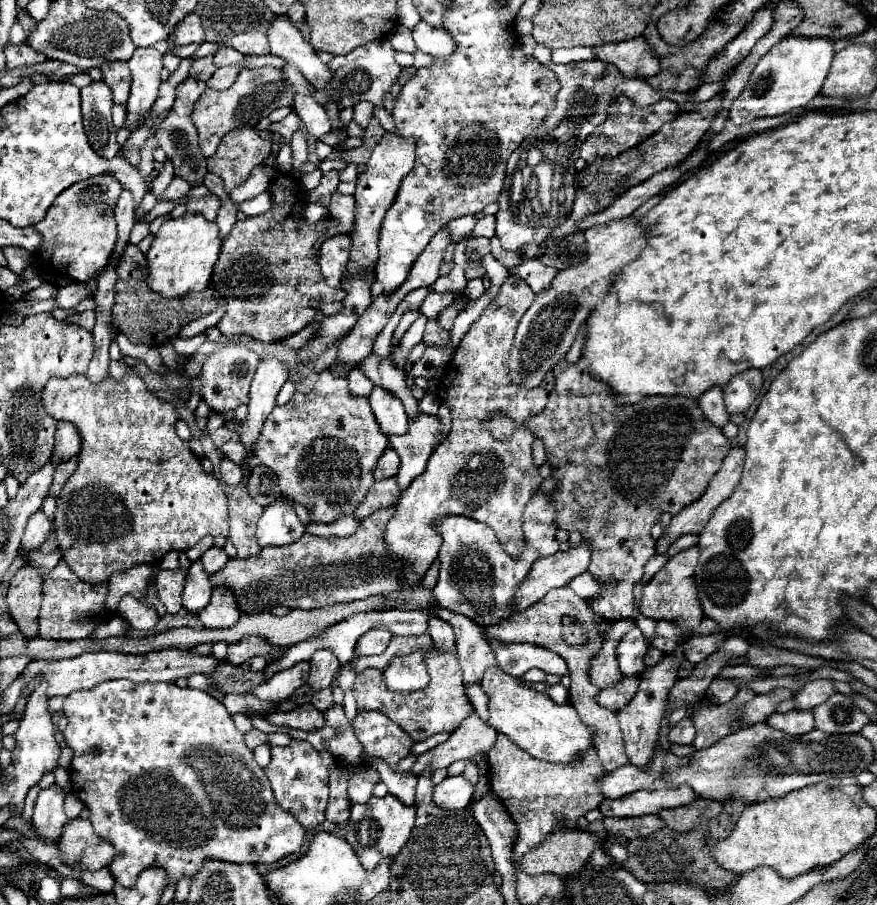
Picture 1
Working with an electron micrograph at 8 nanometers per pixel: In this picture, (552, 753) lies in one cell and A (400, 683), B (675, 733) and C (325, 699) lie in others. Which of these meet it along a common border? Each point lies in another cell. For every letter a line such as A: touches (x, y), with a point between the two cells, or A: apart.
A: apart
B: apart
C: apart

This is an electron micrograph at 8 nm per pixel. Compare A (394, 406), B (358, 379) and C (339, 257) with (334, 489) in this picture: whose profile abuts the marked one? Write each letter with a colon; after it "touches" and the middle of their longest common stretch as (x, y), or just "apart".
A: touches (375, 418)
B: touches (350, 392)
C: apart

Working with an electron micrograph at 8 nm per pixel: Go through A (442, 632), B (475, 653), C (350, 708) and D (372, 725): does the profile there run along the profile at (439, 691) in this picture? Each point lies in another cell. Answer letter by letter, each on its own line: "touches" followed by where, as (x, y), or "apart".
A: touches (444, 651)
B: touches (461, 669)
C: touches (355, 699)
D: touches (391, 720)

